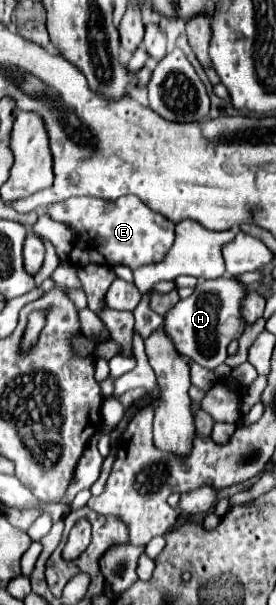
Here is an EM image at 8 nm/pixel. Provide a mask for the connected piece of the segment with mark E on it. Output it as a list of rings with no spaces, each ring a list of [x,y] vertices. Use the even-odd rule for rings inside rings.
[[[124,195],[118,201],[100,201],[96,197],[72,197],[68,201],[48,205],[48,215],[50,219],[72,227],[76,243],[70,261],[76,267],[96,263],[108,267],[124,265],[134,271],[142,265],[162,261],[174,241],[174,223],[148,209],[136,195]],[[80,231],[86,235],[86,241],[94,251],[92,257],[80,257]]]

